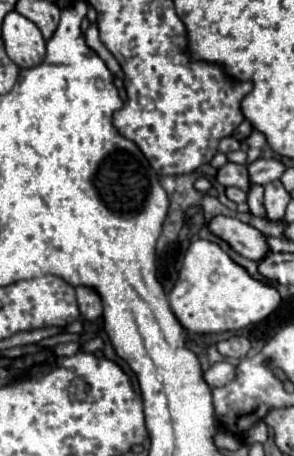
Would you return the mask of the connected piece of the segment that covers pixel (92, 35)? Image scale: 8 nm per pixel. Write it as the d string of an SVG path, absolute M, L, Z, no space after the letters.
M92 24L88 30L86 30L86 44L106 62L106 66L116 74L116 76L120 76L122 78L122 72L120 72L120 66L118 66L118 62L116 62L116 58L104 48L104 44L98 40L98 30L96 30L96 26Z

